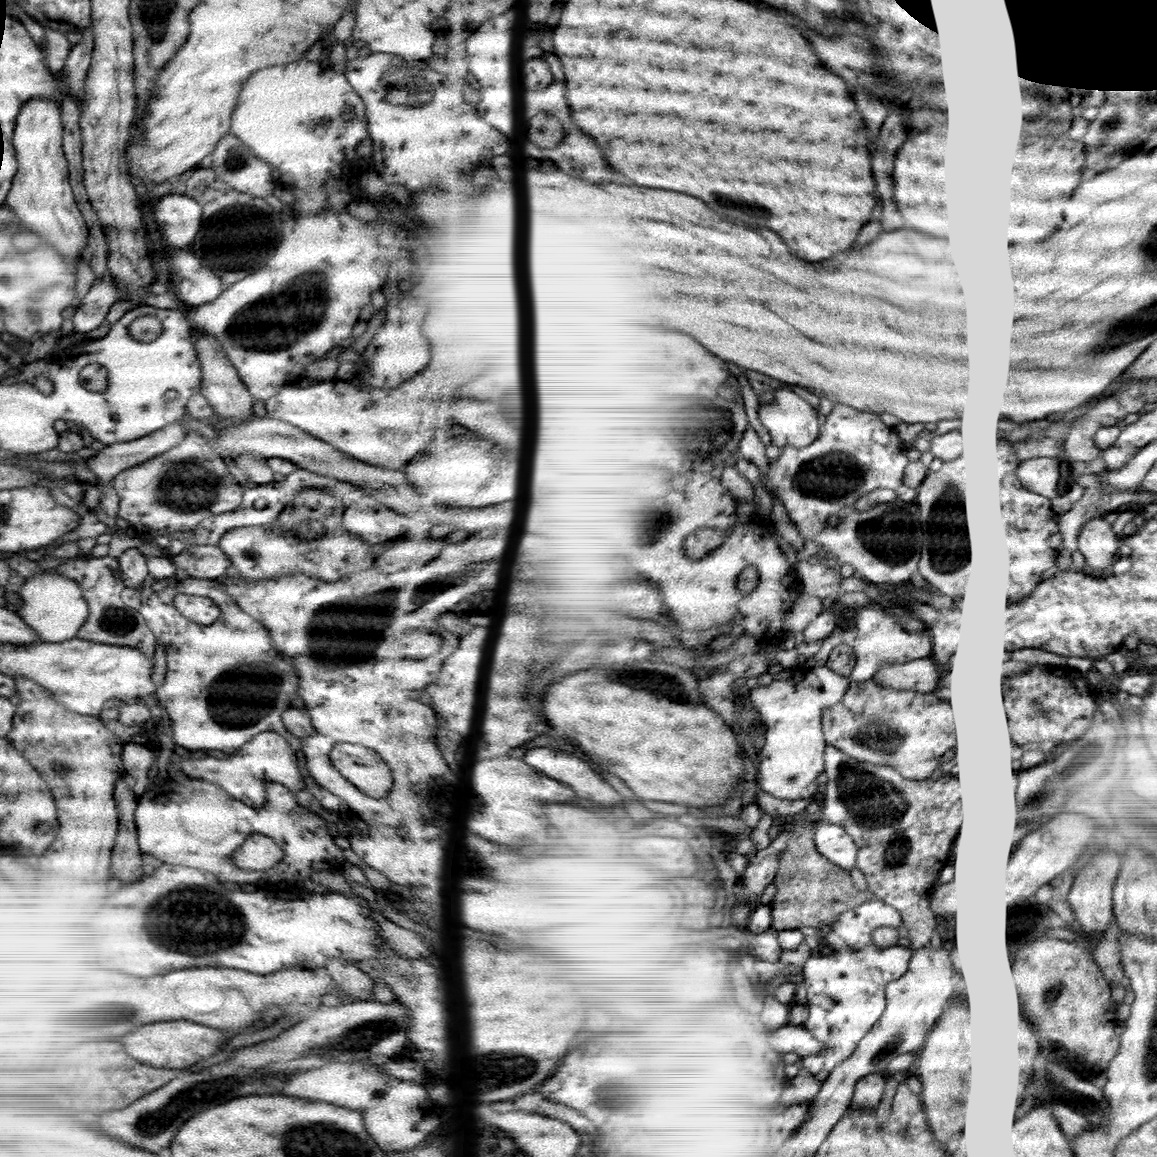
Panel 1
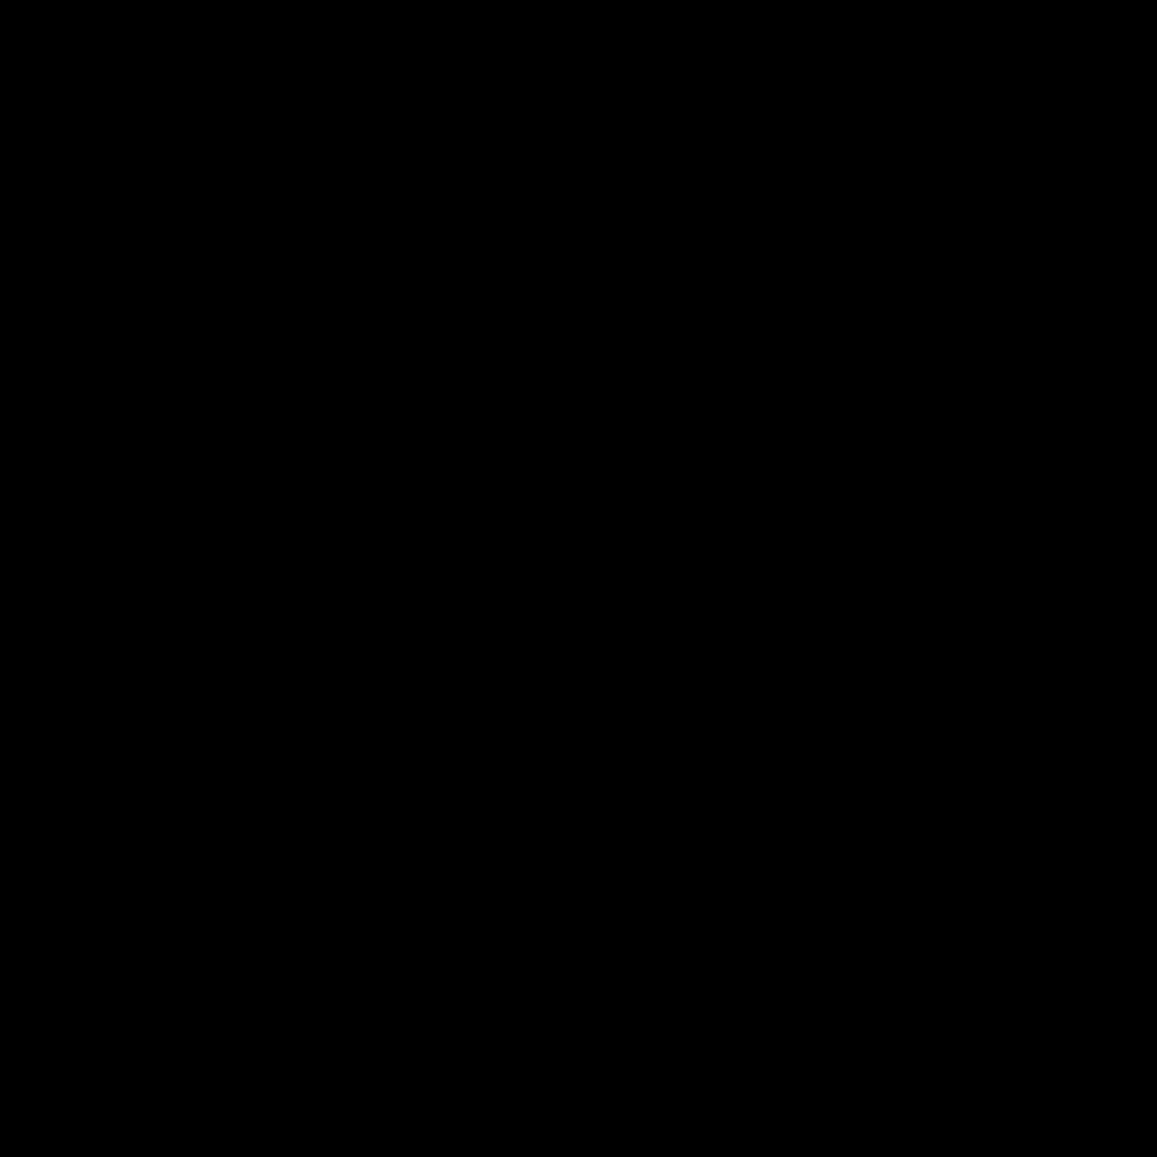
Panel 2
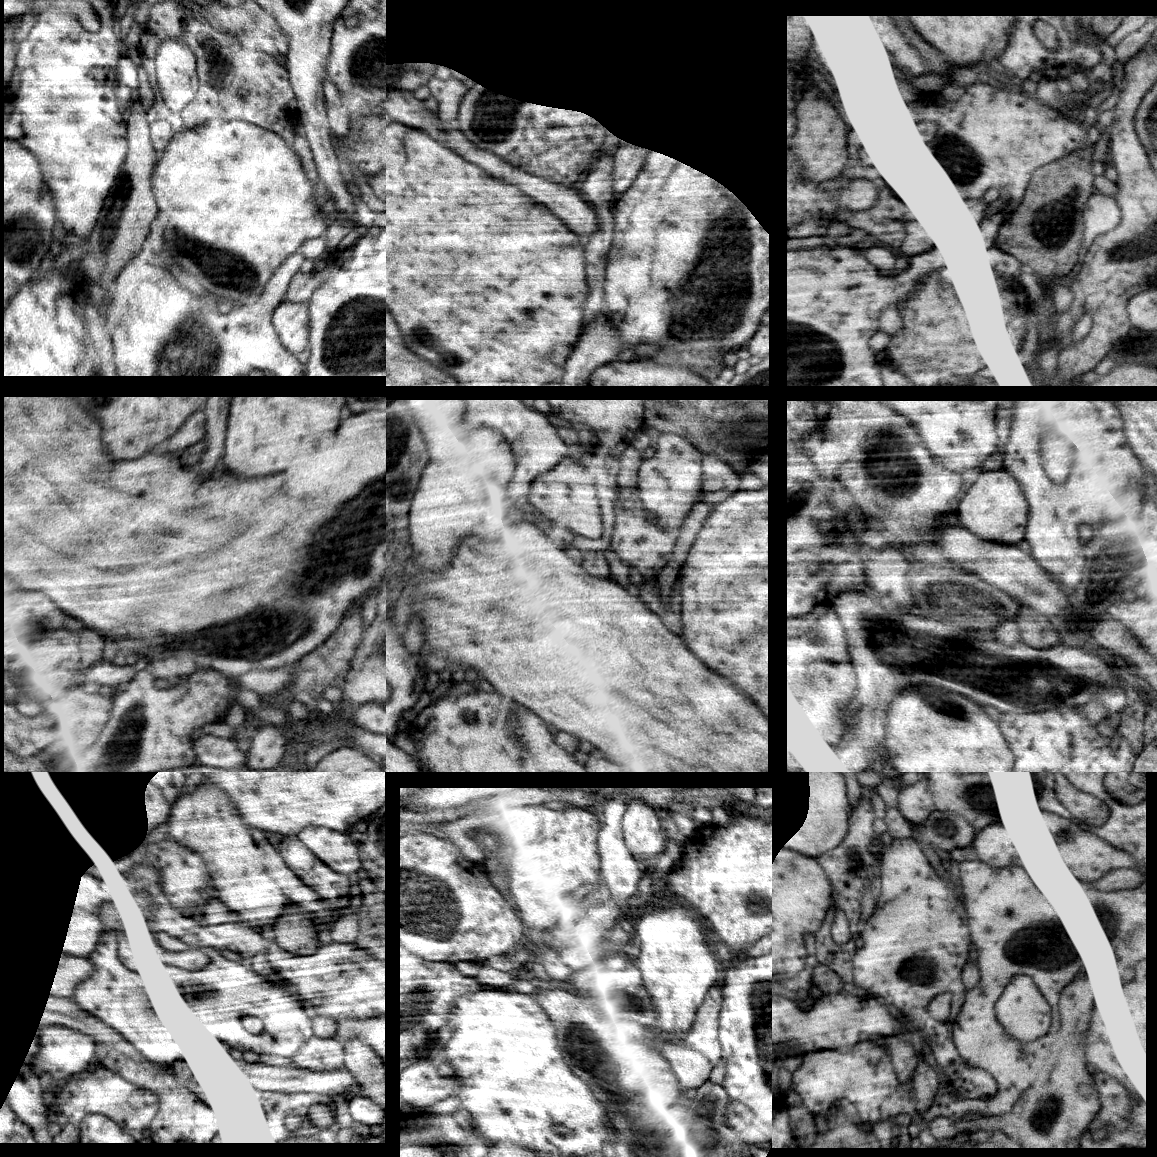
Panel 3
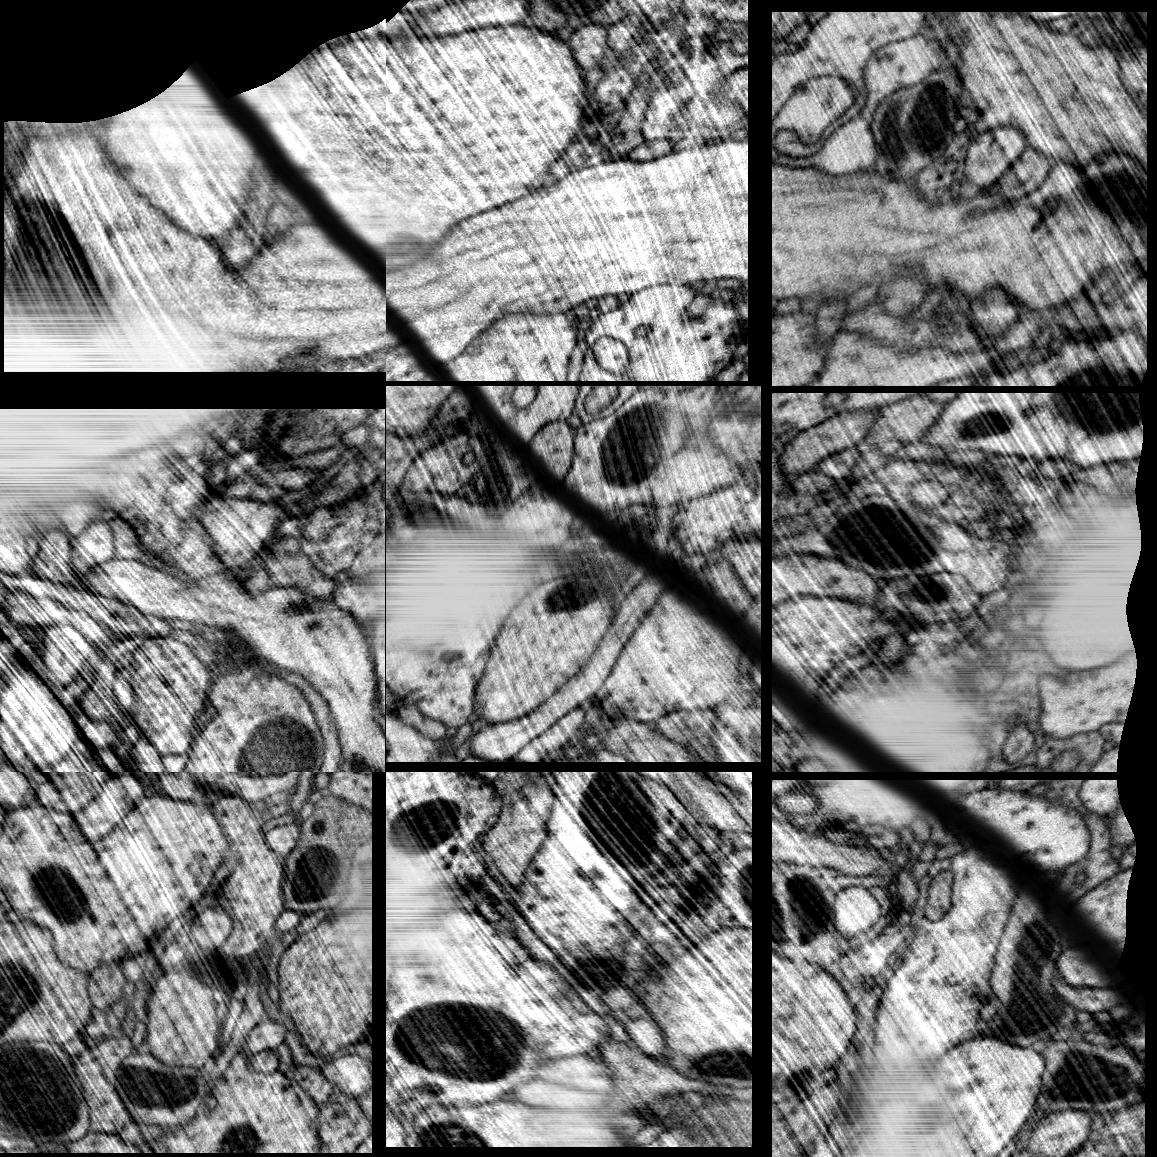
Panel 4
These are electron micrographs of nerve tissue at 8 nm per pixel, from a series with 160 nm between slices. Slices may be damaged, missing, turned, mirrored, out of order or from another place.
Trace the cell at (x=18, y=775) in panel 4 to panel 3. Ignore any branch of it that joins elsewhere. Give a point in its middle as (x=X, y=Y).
(x=705, y=1037)

